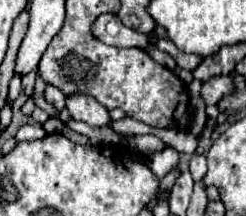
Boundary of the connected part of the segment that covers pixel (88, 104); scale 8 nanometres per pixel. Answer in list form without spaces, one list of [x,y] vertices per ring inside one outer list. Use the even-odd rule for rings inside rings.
[[[70,95],[66,99],[66,109],[70,111],[74,121],[84,121],[94,129],[110,125],[110,111],[104,105],[100,105],[94,97]]]

